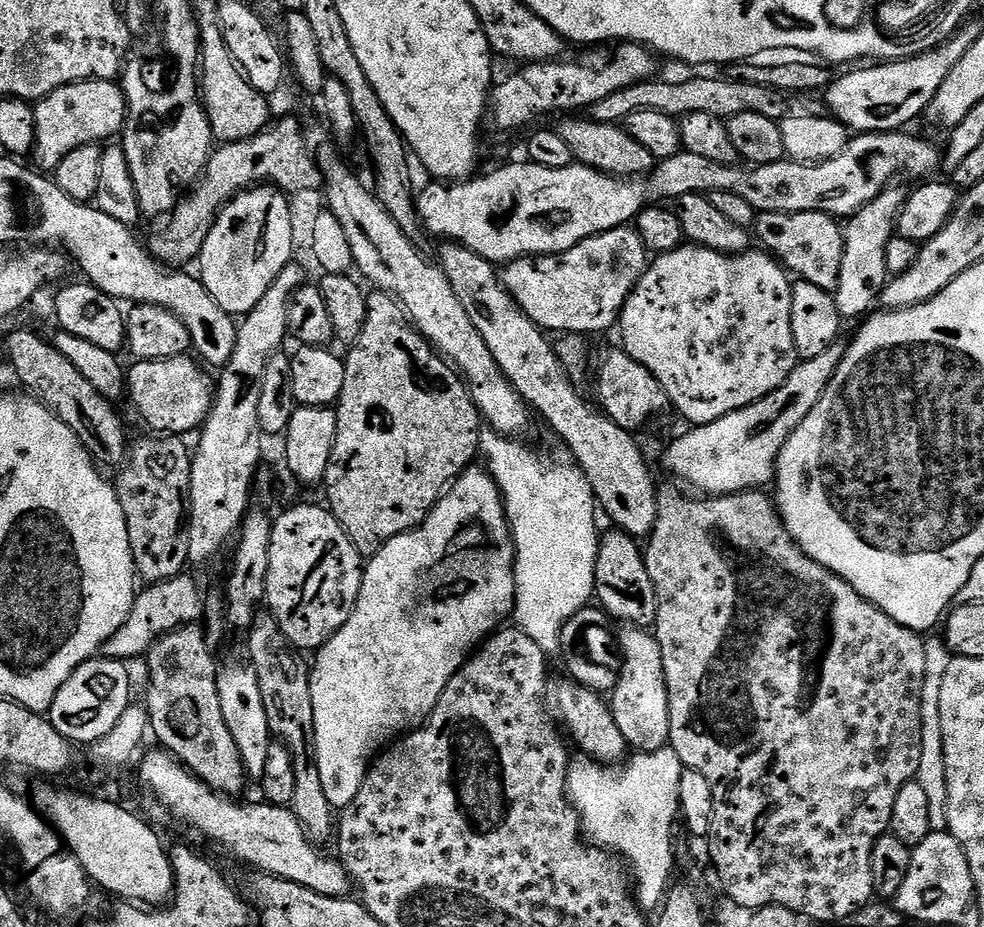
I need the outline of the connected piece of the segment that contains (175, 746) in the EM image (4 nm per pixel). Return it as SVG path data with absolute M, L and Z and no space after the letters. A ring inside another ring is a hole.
M199 623L185 624L173 632L166 633L162 639L156 641L146 653L148 672L152 677L148 680L148 722L151 735L161 749L172 753L188 771L192 772L206 786L216 792L222 792L229 798L239 797L244 788L246 773L242 754L238 754L238 746L234 746L234 738L226 727L222 718L222 706L218 702L218 663L212 657L213 647L208 643L205 629Z

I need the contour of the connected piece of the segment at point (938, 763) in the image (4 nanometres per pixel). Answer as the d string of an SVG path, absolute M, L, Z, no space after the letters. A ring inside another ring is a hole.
M932 634L925 639L926 678L922 682L920 705L922 706L922 762L918 762L915 783L922 786L926 802L930 805L930 818L934 822L944 822L948 818L948 795L946 794L946 754L942 746L942 682L946 669L950 667L953 653L939 635Z

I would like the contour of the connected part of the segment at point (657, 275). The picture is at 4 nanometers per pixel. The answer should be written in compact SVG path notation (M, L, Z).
M688 242L674 249L673 252L659 253L644 269L640 281L634 286L634 290L624 304L624 309L620 312L618 329L620 328L621 341L619 340L619 343L624 351L630 354L630 358L634 358L634 362L646 366L646 370L650 370L650 374L654 374L654 378L662 382L662 390L666 390L669 405L673 409L677 408L689 420L689 425L709 424L726 414L737 412L766 398L766 394L778 390L778 386L782 386L782 382L786 382L786 378L790 378L790 374L796 369L798 357L794 346L794 330L790 327L792 286L793 281L784 265L775 256L763 250L749 250L741 252L738 256L727 256L725 252L715 252L710 248L704 248L701 244Z

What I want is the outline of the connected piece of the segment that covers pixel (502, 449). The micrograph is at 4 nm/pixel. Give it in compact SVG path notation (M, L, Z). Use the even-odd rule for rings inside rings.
M487 426L481 427L480 452L488 459L488 473L500 488L504 512L512 527L512 541L516 543L514 620L544 653L556 654L560 650L562 626L578 610L589 607L596 590L598 505L590 482L575 463L543 460L520 442Z

